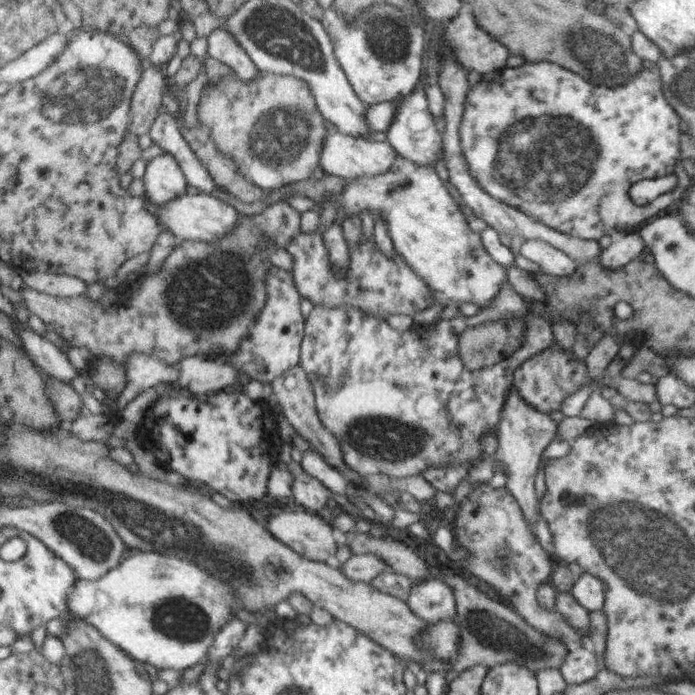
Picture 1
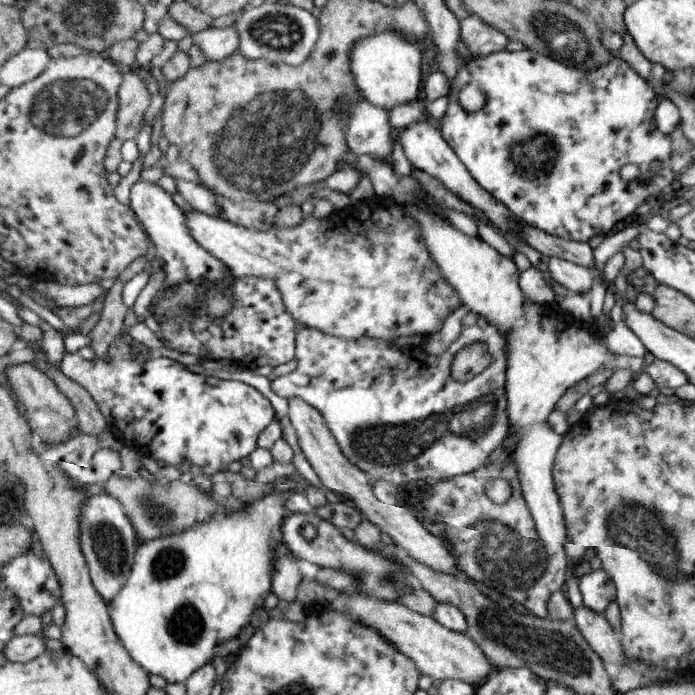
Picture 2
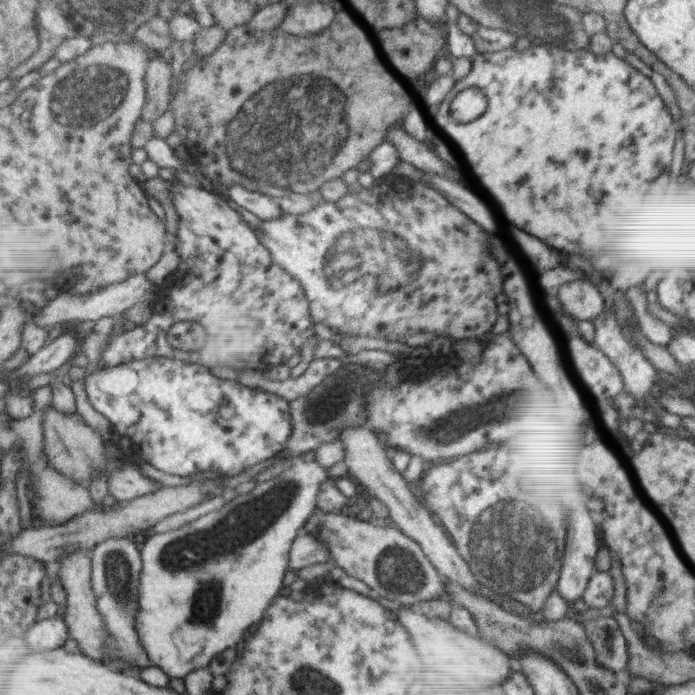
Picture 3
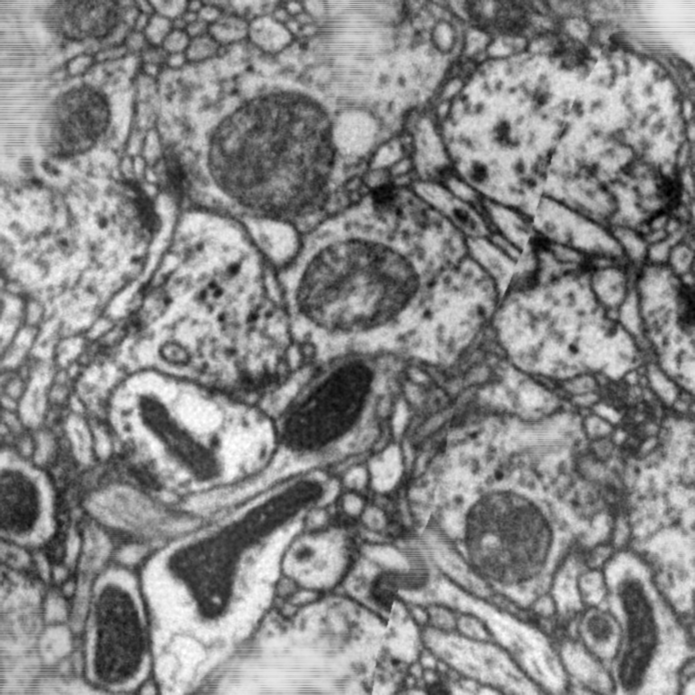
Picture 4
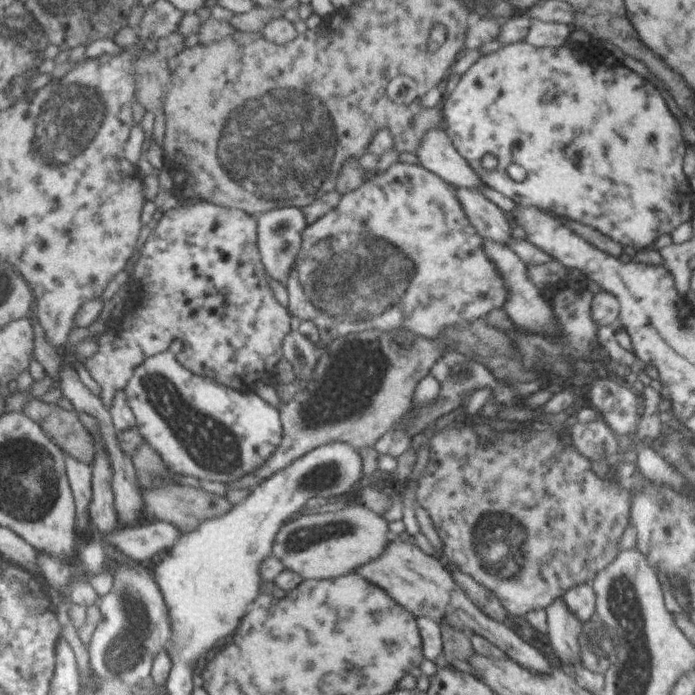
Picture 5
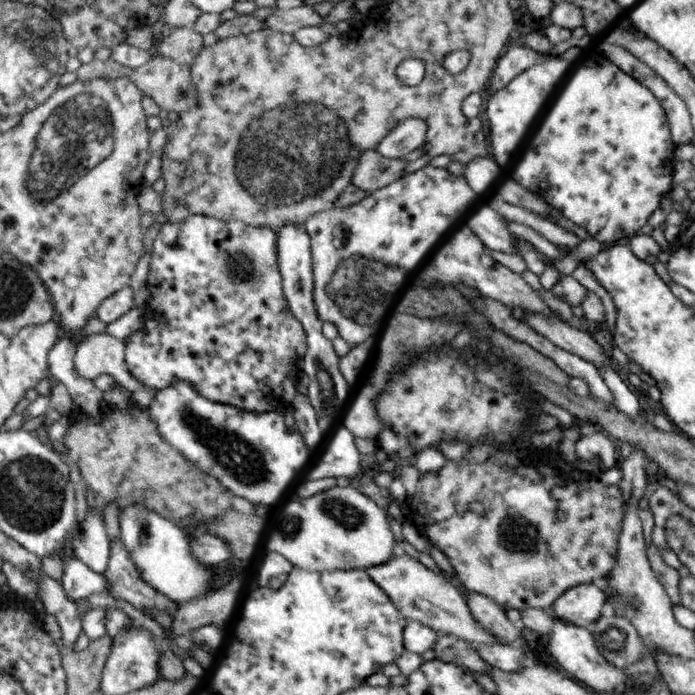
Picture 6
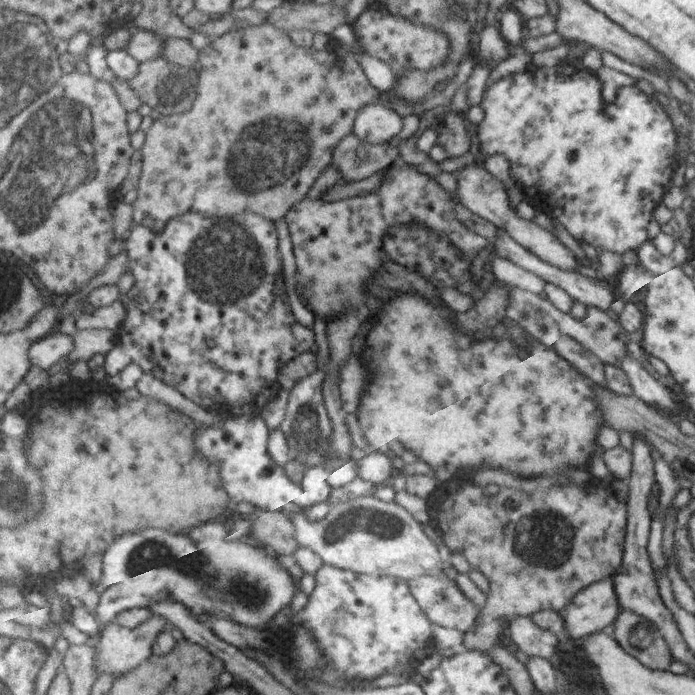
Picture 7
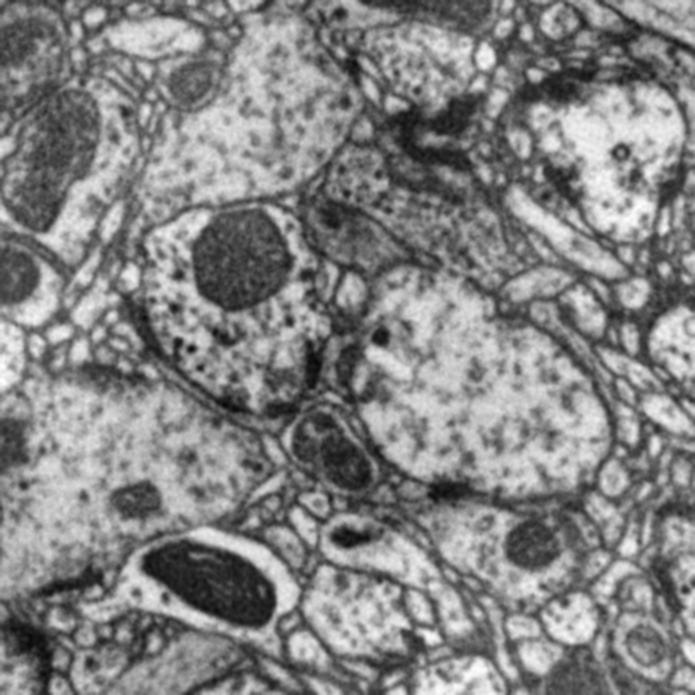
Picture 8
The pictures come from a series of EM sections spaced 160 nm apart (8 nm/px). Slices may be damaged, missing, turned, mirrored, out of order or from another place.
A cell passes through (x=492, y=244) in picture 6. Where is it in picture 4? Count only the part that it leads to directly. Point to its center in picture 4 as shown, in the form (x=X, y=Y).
(x=470, y=222)

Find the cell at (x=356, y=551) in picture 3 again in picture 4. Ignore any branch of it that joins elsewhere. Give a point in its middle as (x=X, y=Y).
(x=382, y=579)

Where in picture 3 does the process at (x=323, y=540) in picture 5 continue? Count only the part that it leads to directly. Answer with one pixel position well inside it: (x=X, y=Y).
(x=309, y=550)

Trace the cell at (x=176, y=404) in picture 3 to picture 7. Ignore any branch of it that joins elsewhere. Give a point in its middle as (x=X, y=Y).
(x=241, y=447)

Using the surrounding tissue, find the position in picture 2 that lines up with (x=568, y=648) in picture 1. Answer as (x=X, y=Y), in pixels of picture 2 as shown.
(x=582, y=651)

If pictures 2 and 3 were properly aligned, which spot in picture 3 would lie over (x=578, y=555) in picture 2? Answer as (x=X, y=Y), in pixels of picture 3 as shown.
(x=577, y=552)

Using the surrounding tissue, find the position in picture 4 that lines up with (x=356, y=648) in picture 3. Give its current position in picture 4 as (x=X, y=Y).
(x=346, y=665)

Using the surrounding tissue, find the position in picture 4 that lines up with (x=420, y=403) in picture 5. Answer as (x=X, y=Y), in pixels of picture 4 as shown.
(x=421, y=412)

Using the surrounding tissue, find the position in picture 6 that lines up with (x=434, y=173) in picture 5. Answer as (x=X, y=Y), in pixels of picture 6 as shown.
(x=457, y=182)

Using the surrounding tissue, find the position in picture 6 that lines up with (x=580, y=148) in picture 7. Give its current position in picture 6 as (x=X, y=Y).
(x=575, y=133)

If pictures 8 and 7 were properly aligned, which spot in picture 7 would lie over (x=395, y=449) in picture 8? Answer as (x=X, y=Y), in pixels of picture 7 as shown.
(x=406, y=444)

